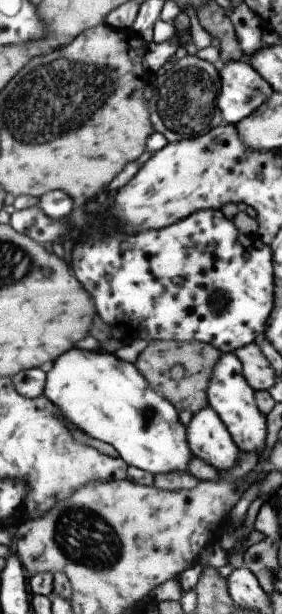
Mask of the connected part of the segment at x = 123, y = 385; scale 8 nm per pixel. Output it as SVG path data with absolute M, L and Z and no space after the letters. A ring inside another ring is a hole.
M73 347L57 357L46 372L45 395L64 414L67 420L78 426L94 439L113 446L128 466L136 466L151 474L171 471L188 471L192 460L186 426L179 420L178 410L165 397L153 391L134 363L117 358L116 353L105 350L86 350Z

